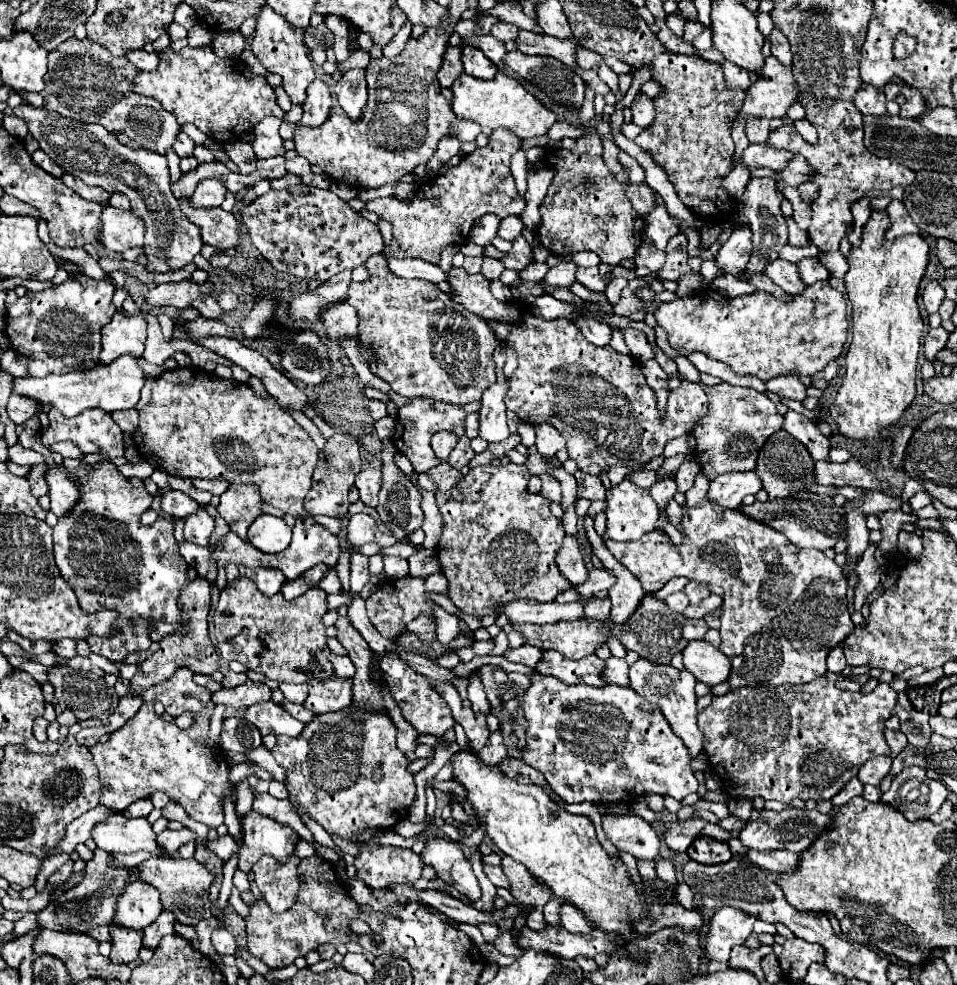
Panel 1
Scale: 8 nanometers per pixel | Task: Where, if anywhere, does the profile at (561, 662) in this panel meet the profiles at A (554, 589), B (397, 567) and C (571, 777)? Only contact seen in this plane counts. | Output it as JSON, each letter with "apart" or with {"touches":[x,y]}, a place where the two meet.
{"A":"apart","B":"apart","C":{"touches":[567,682]}}

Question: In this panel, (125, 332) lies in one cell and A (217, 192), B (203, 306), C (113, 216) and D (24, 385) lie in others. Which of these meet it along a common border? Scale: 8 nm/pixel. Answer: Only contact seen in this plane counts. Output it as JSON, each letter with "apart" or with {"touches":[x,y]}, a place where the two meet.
{"A":"apart","B":"apart","C":"apart","D":{"touches":[119,358]}}

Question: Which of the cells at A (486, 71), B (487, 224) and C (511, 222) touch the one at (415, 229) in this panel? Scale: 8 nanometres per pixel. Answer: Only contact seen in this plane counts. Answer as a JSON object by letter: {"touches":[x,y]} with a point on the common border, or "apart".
{"A":"apart","B":{"touches":[481,218]},"C":{"touches":[510,215]}}

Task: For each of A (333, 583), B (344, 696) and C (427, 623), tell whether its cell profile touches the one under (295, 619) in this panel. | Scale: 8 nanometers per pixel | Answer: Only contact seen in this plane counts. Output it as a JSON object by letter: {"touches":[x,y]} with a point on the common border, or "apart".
{"A":{"touches":[322,589]},"B":{"touches":[321,680]},"C":"apart"}

